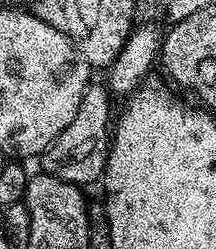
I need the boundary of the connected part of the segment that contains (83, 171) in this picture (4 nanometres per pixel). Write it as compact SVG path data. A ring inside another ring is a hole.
M90 85L79 101L79 109L75 118L55 141L41 152L39 162L40 170L46 175L54 175L66 179L69 183L86 185L102 178L105 166L109 164L109 145L111 142L111 115L109 119L110 92L104 86Z

